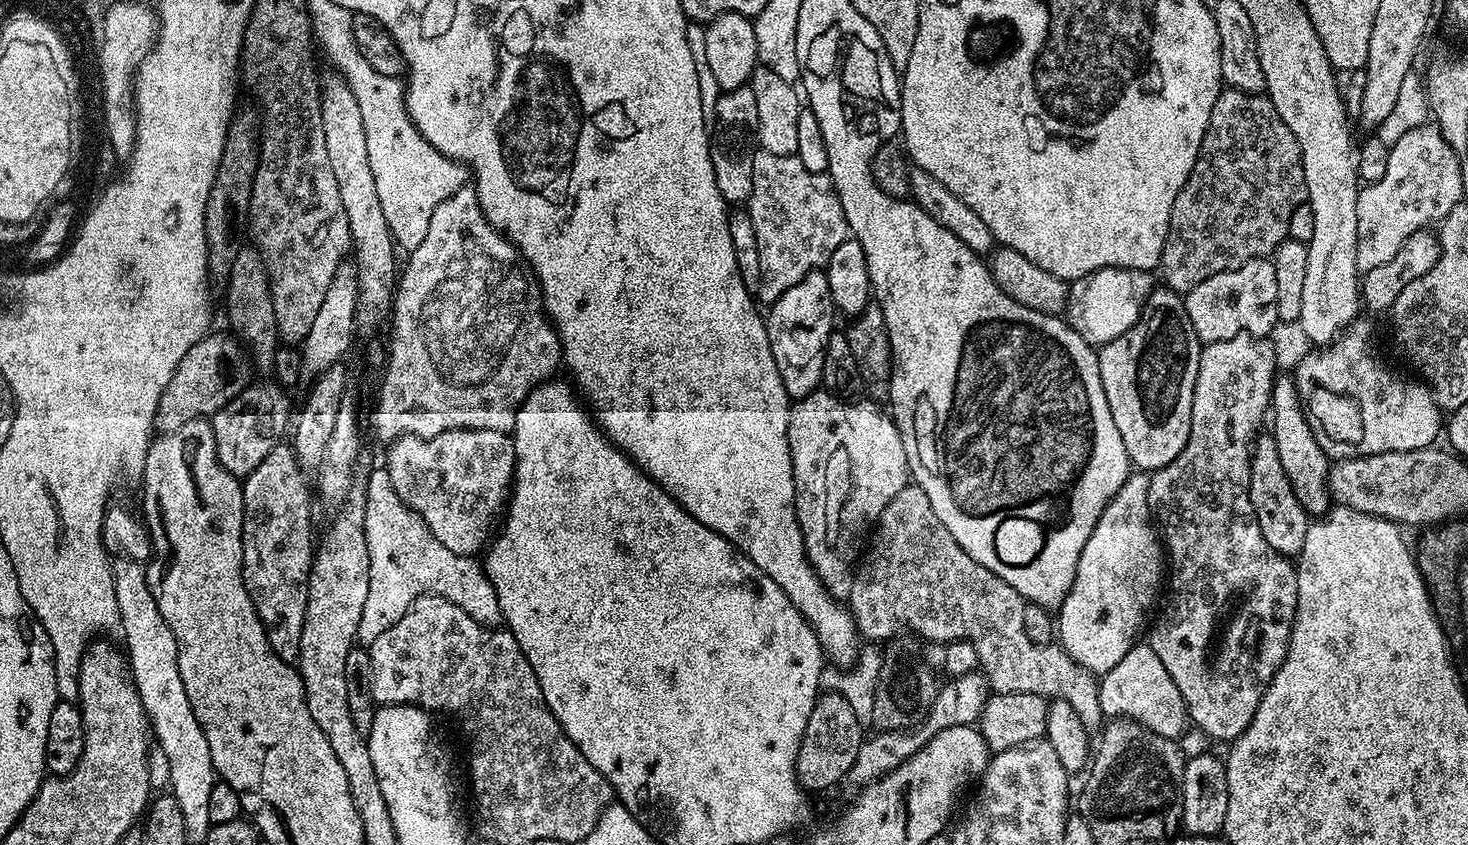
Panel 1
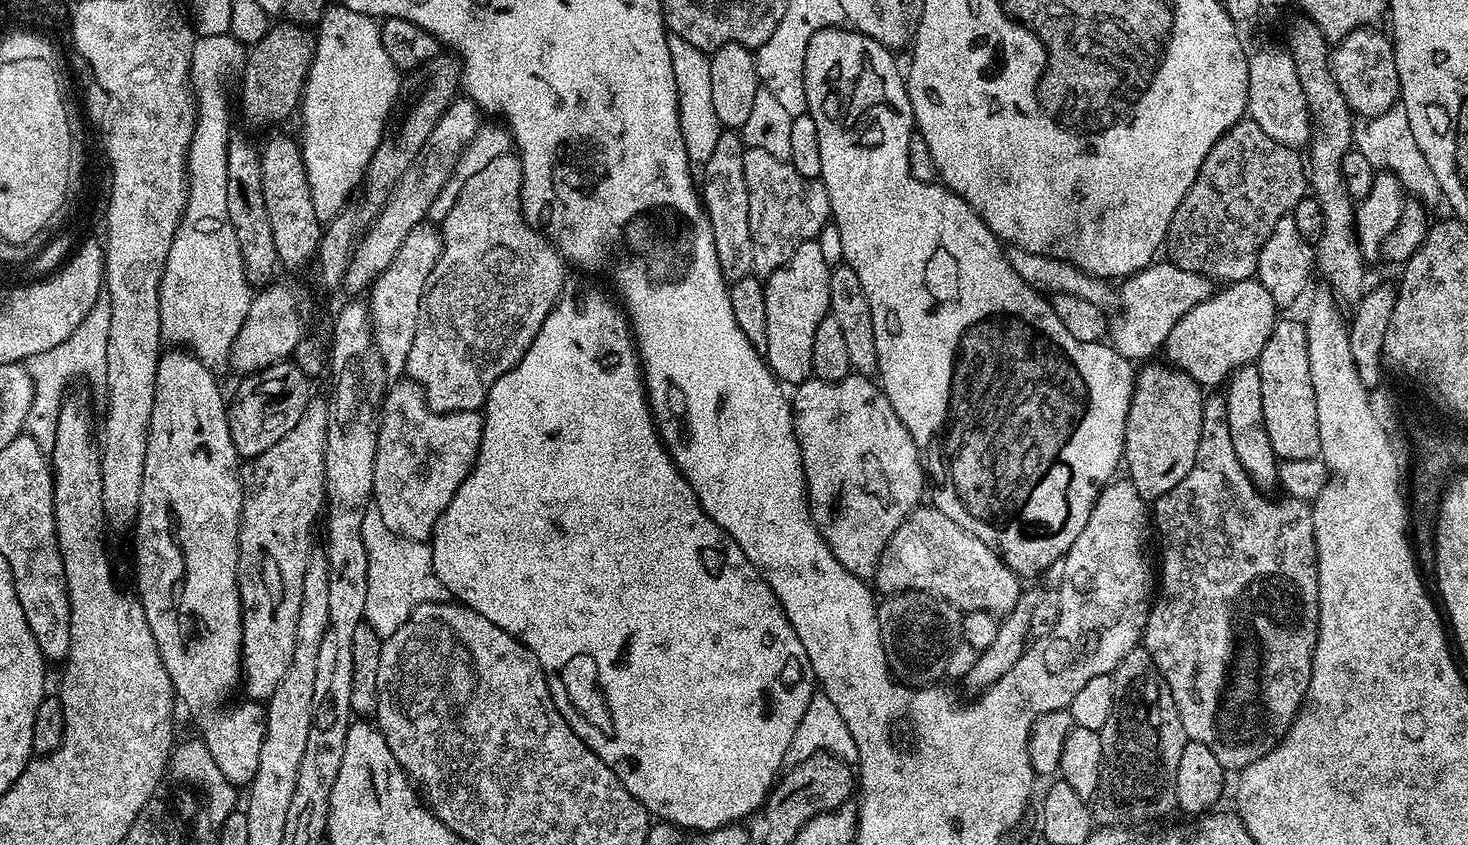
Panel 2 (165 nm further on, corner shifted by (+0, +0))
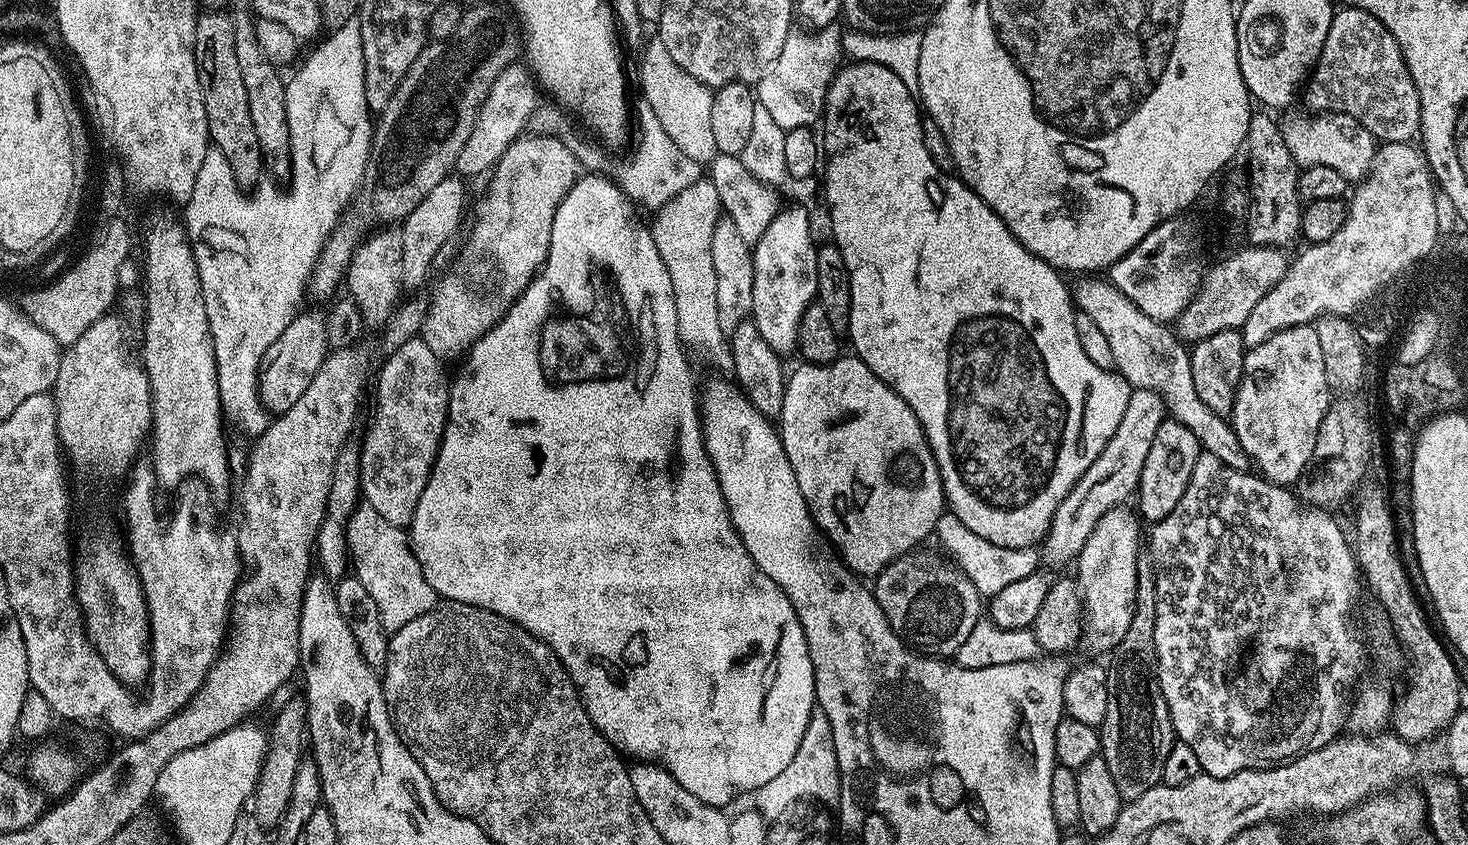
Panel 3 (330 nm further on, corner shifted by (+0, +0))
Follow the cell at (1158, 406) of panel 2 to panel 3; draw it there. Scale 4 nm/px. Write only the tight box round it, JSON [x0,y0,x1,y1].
[1138,418,1201,522]

